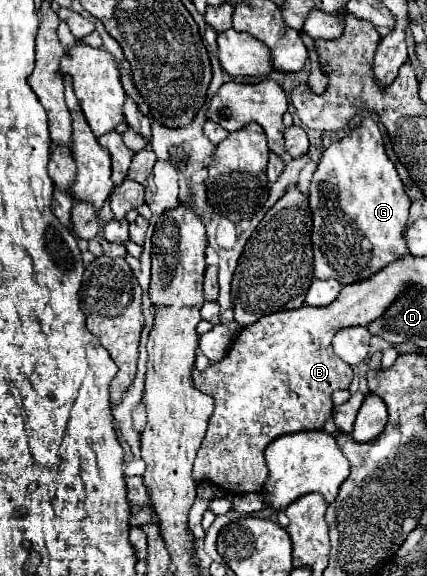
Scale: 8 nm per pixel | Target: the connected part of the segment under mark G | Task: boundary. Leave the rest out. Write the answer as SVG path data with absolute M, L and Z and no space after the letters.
M365 117L347 137L331 143L317 171L313 173L309 187L309 205L313 213L313 253L315 253L315 277L317 279L337 279L341 285L367 279L381 271L389 263L407 255L403 231L409 215L409 195L397 175L393 161L385 153L383 133L373 117Z

